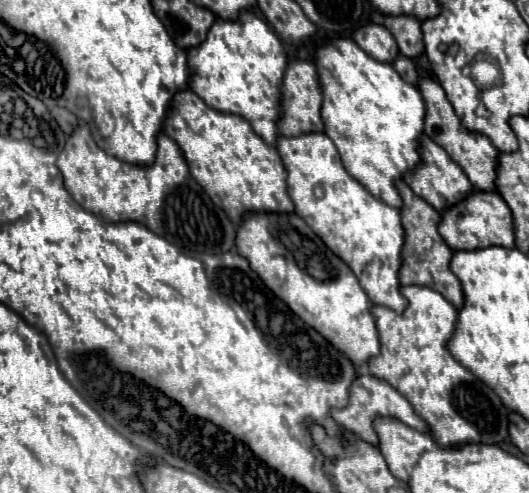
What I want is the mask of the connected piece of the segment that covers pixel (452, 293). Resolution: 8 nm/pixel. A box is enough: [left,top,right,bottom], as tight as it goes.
[396,180,464,308]

